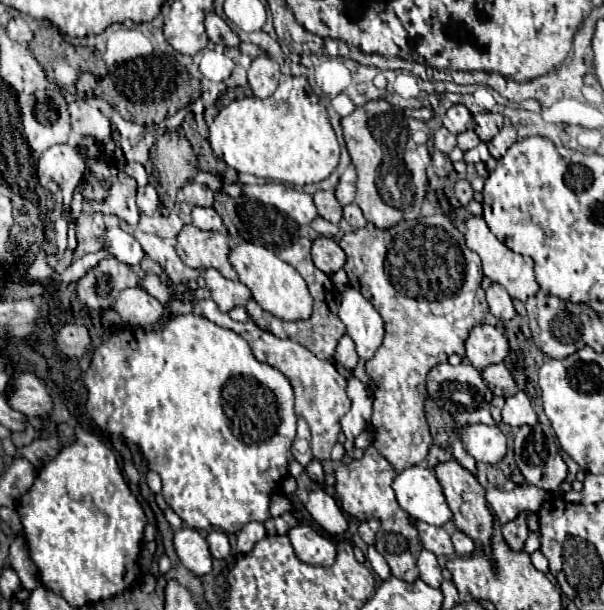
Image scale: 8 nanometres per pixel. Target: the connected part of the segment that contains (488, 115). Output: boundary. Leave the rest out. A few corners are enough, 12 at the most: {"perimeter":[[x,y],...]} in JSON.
{"perimeter":[[498,112],[474,116],[474,130],[482,142],[498,134],[504,116]]}

